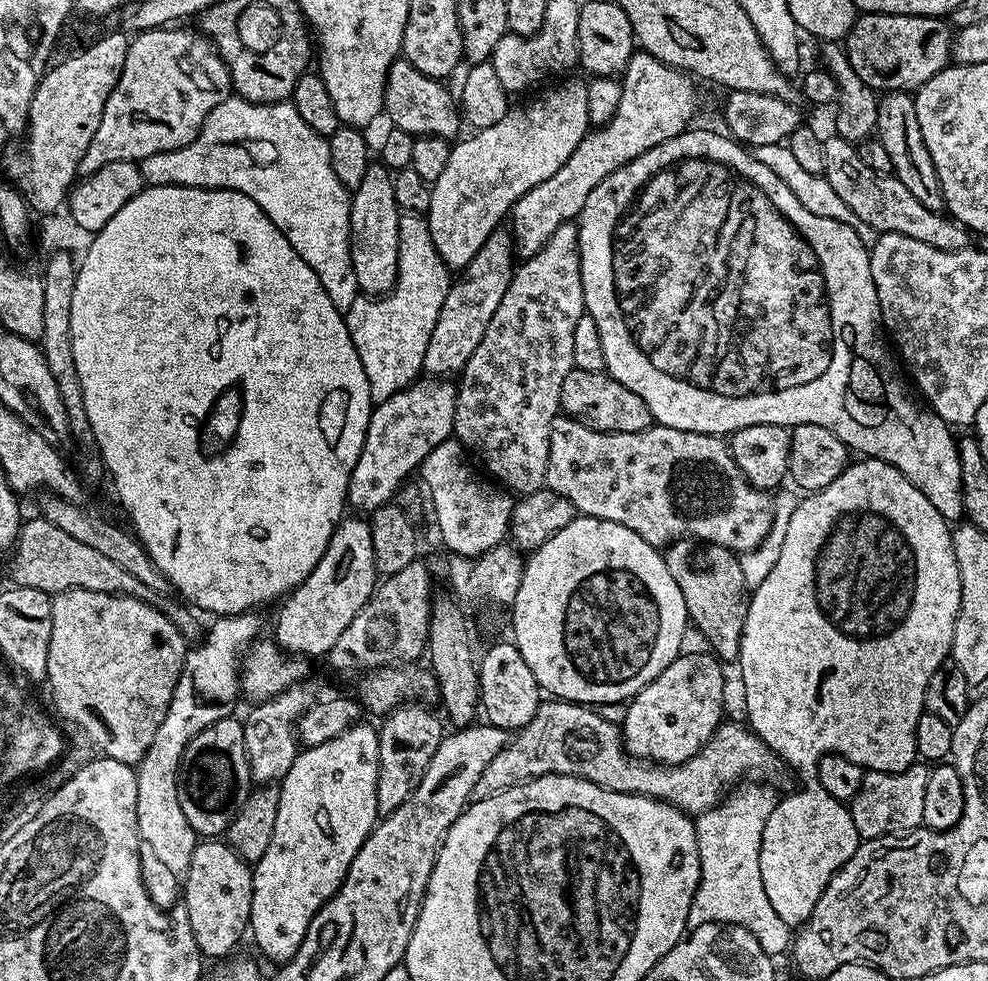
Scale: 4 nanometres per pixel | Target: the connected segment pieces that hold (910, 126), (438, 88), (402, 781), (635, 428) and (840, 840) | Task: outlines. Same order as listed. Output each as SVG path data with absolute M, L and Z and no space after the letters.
M885 91L879 97L878 122L875 135L890 156L892 172L926 206L926 210L944 212L944 195L938 182L938 170L934 170L934 162L930 158L930 150L926 150L926 142L922 142L922 129L918 127L918 110L916 101L907 91Z
M397 58L384 83L384 112L392 119L391 127L406 130L414 138L437 136L439 140L455 141L461 135L462 112L453 93L451 96L444 86L441 81L431 80L426 74L414 70L408 60Z
M409 702L401 704L383 717L384 725L379 725L378 728L377 813L387 814L402 806L402 802L406 802L406 798L410 798L418 786L426 766L430 766L430 758L434 758L434 750L438 750L442 739L441 717L436 717L431 710L431 707L423 703Z
M573 367L562 382L560 407L563 415L599 432L641 432L654 424L646 402L642 402L634 390L626 390L626 386L608 375L607 371L591 372Z
M810 784L810 787L777 801L763 831L759 869L762 871L762 884L766 896L779 918L786 922L788 927L803 927L813 913L825 886L840 871L841 866L855 854L860 843L861 838L857 833L851 811L841 801L833 801L831 797L823 795L819 785Z

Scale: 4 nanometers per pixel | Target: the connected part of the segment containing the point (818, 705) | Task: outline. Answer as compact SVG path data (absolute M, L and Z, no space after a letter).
M860 458L849 463L830 486L805 495L794 514L788 516L786 542L774 570L766 574L766 582L751 593L748 613L740 643L740 680L744 683L744 708L748 711L746 723L752 731L770 746L770 750L796 772L815 773L816 763L827 752L838 752L850 762L861 764L870 772L904 772L918 757L914 746L914 726L925 711L924 695L932 675L949 659L954 638L954 626L960 609L960 571L952 549L952 528L949 521L894 466L881 460Z

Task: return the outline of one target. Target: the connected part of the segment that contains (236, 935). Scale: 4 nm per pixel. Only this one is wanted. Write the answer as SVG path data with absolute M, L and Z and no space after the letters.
M204 838L196 845L182 883L182 907L188 914L194 942L205 957L227 957L227 952L246 936L250 928L252 868L223 839Z

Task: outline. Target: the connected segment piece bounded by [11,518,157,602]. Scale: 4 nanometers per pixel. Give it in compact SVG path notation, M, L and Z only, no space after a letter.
M43 518L25 519L20 526L20 538L14 549L16 569L12 572L11 583L21 588L33 588L49 594L81 588L94 590L102 594L115 596L133 596L149 602L157 599L156 592L150 586L142 586L126 570L122 570L110 558L105 558L99 550L70 538L63 530L58 530Z

